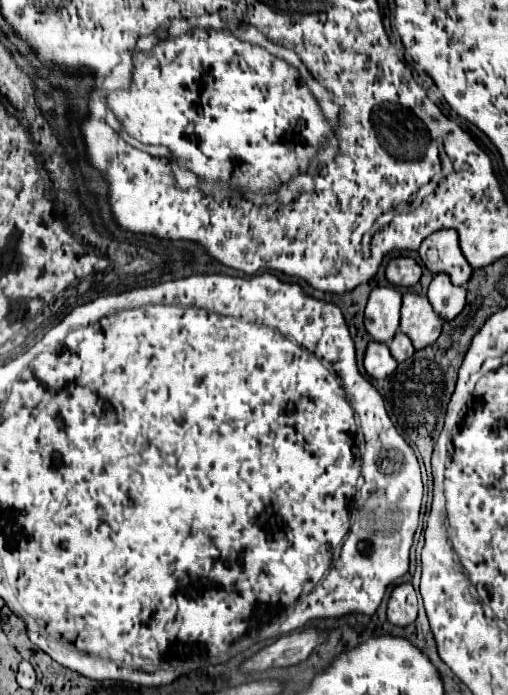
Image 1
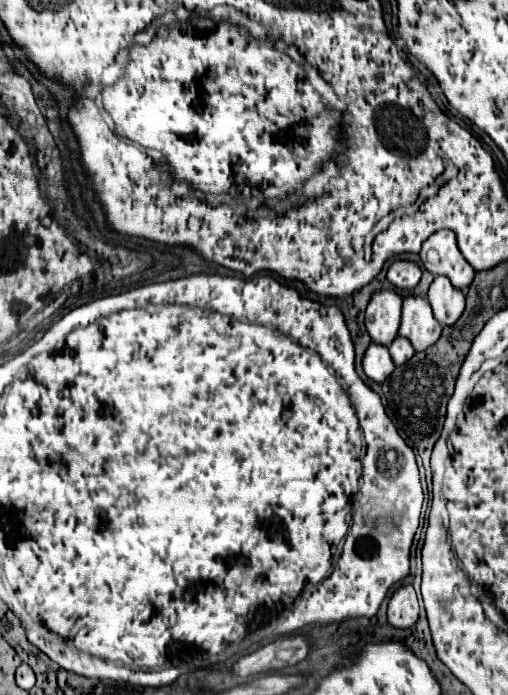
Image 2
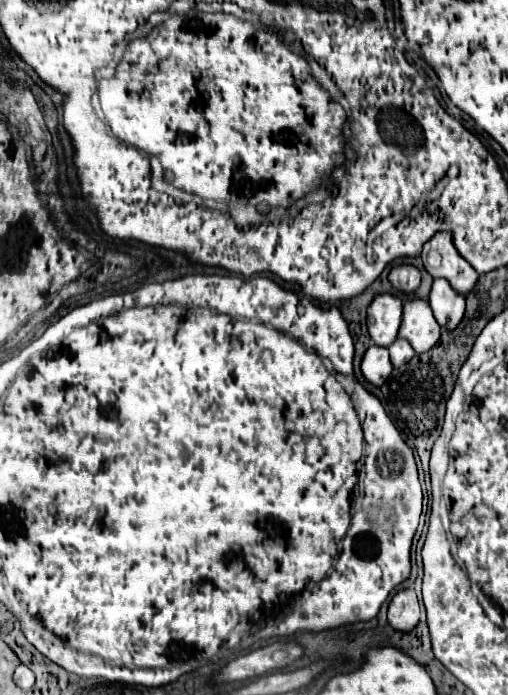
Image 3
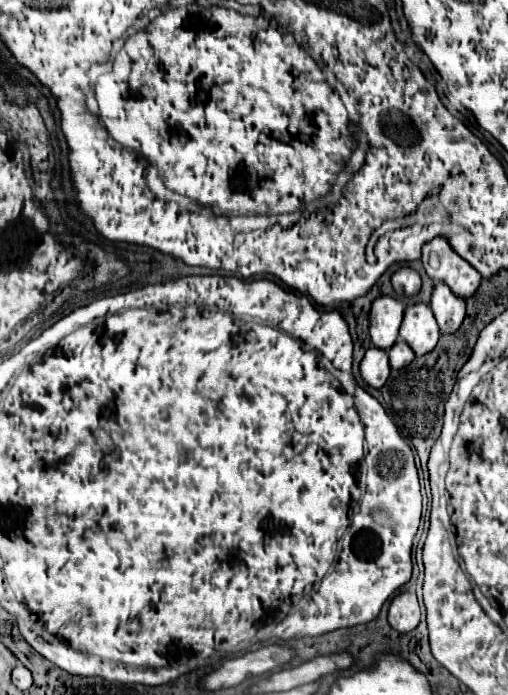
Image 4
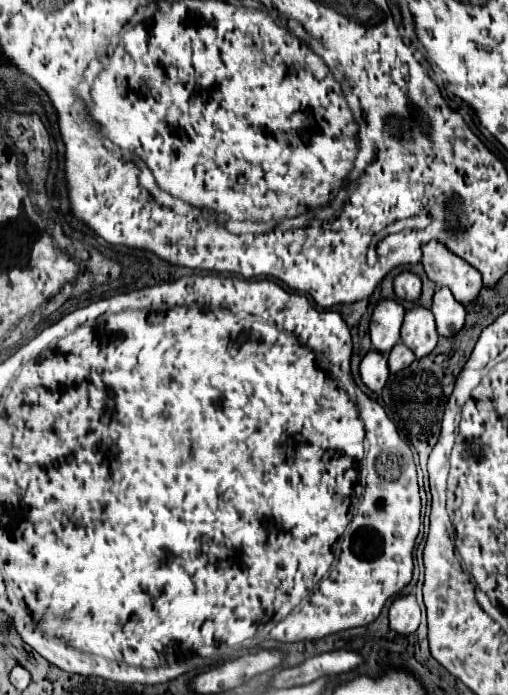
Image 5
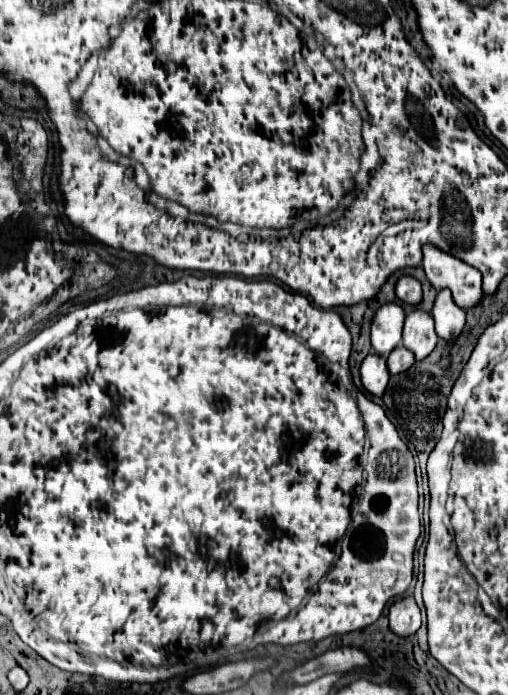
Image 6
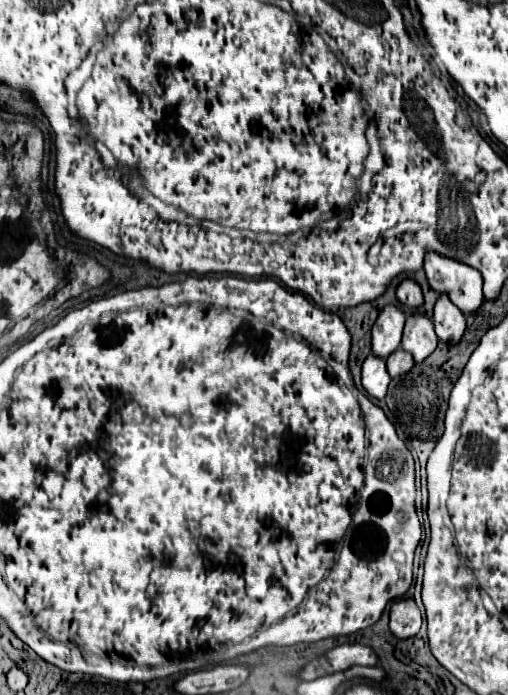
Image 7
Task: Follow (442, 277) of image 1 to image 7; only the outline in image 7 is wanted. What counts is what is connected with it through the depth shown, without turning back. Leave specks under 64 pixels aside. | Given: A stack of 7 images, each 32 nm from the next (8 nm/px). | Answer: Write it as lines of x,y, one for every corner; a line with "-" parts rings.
448,296
438,298
432,322
438,338
446,344
458,344
466,328
466,316
448,300

